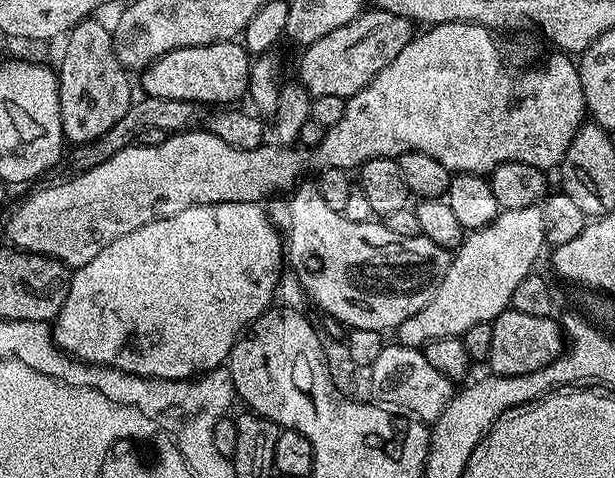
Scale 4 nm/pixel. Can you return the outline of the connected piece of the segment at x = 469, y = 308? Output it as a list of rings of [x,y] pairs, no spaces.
[[[541,204],[520,209],[504,209],[490,225],[467,232],[462,244],[453,250],[448,275],[436,287],[436,295],[412,319],[404,319],[396,330],[397,344],[422,349],[436,339],[462,337],[476,323],[493,323],[505,309],[517,285],[535,272],[538,256],[547,248]]]

